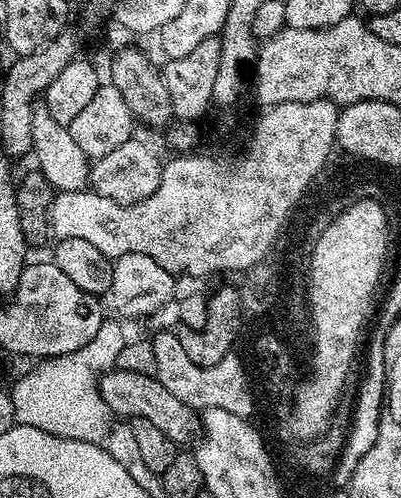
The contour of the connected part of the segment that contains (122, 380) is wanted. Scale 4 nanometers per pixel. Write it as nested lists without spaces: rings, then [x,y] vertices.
[[[115,368],[108,371],[100,379],[99,389],[102,399],[106,402],[107,409],[110,410],[112,415],[118,416],[120,419],[144,418],[149,420],[151,424],[161,428],[161,432],[165,432],[165,436],[172,444],[187,442],[191,437],[193,437],[192,439],[196,437],[196,427],[194,430],[191,425],[194,422],[196,425],[197,420],[196,417],[195,420],[191,417],[190,407],[181,400],[177,400],[177,396],[173,396],[173,392],[169,392],[169,388],[165,388],[165,384],[161,384],[154,374],[125,372]]]

